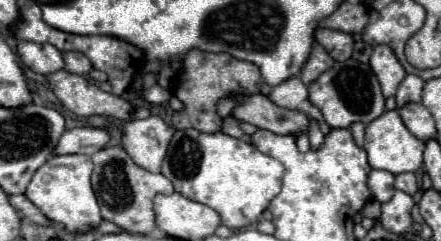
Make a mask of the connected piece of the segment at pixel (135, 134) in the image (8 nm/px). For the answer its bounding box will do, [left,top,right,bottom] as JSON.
[121,116,173,172]

